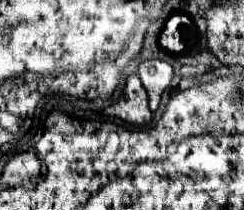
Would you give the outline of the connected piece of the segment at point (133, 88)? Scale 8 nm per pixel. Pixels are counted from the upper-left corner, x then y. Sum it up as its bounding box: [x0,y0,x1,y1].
[106,75,152,125]

